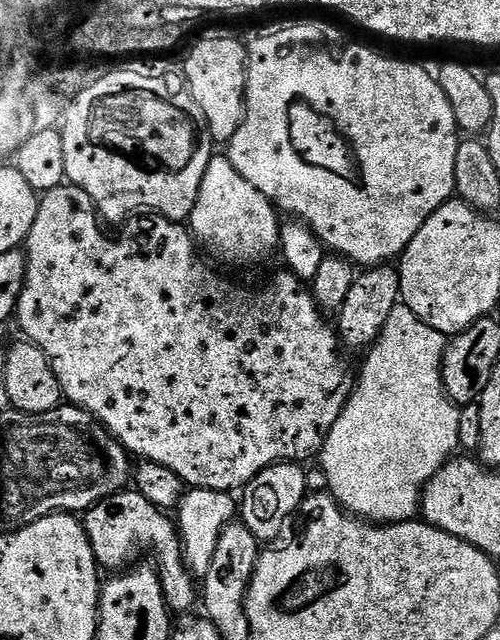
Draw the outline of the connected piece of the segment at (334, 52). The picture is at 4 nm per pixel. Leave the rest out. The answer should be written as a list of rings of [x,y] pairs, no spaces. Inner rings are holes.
[[[310,20],[307,24],[290,24],[287,28],[282,28],[279,32],[270,32],[267,36],[258,36],[254,41],[249,41],[246,49],[246,112],[242,115],[242,121],[239,129],[236,130],[234,137],[228,142],[228,155],[232,166],[240,173],[248,182],[252,182],[252,186],[256,186],[256,190],[260,190],[260,194],[264,194],[264,198],[268,198],[270,203],[275,205],[279,213],[285,214],[287,217],[293,218],[295,221],[301,222],[313,232],[323,249],[332,251],[343,260],[349,260],[355,266],[361,266],[363,269],[370,270],[375,266],[386,266],[391,262],[397,261],[405,252],[406,247],[412,242],[412,238],[416,238],[416,234],[420,230],[420,226],[424,226],[424,222],[428,222],[428,218],[441,204],[445,204],[447,200],[455,195],[454,191],[454,175],[456,174],[456,150],[458,149],[458,141],[460,139],[460,129],[456,118],[452,114],[452,106],[448,102],[448,98],[444,94],[444,90],[438,84],[437,79],[433,75],[430,76],[418,64],[409,64],[406,60],[393,60],[390,56],[381,56],[378,52],[373,52],[370,48],[365,48],[362,44],[346,44],[346,40],[342,37],[342,32],[334,24],[317,24],[316,21]]]

